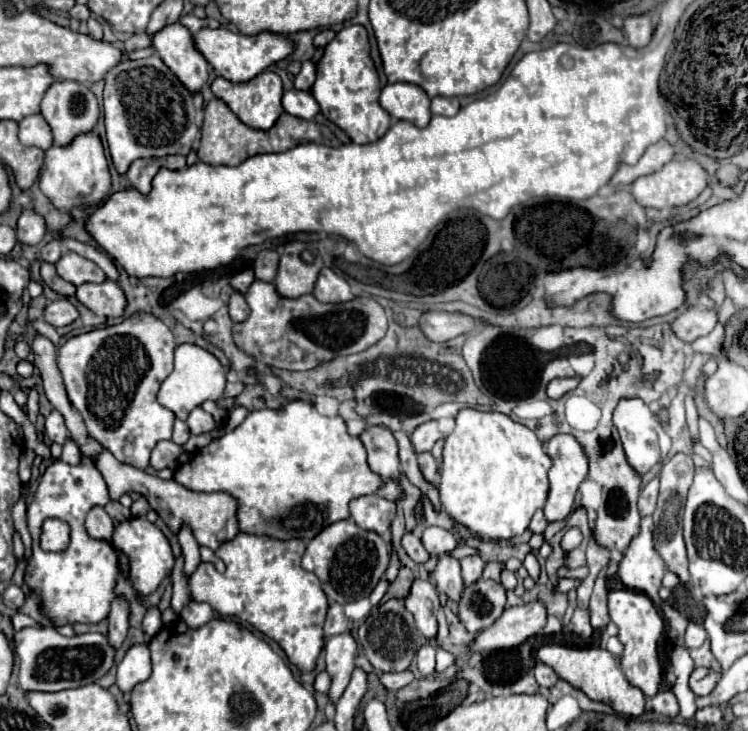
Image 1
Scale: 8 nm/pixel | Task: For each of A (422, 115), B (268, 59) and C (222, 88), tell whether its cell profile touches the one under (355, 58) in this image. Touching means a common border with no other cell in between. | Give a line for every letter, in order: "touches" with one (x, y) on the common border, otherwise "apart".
A: touches (382, 107)
B: apart
C: apart

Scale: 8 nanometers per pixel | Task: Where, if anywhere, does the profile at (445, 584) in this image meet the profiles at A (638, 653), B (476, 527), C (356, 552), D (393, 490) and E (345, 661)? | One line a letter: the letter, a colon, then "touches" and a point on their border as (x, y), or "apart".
A: apart
B: apart
C: apart
D: apart
E: apart

